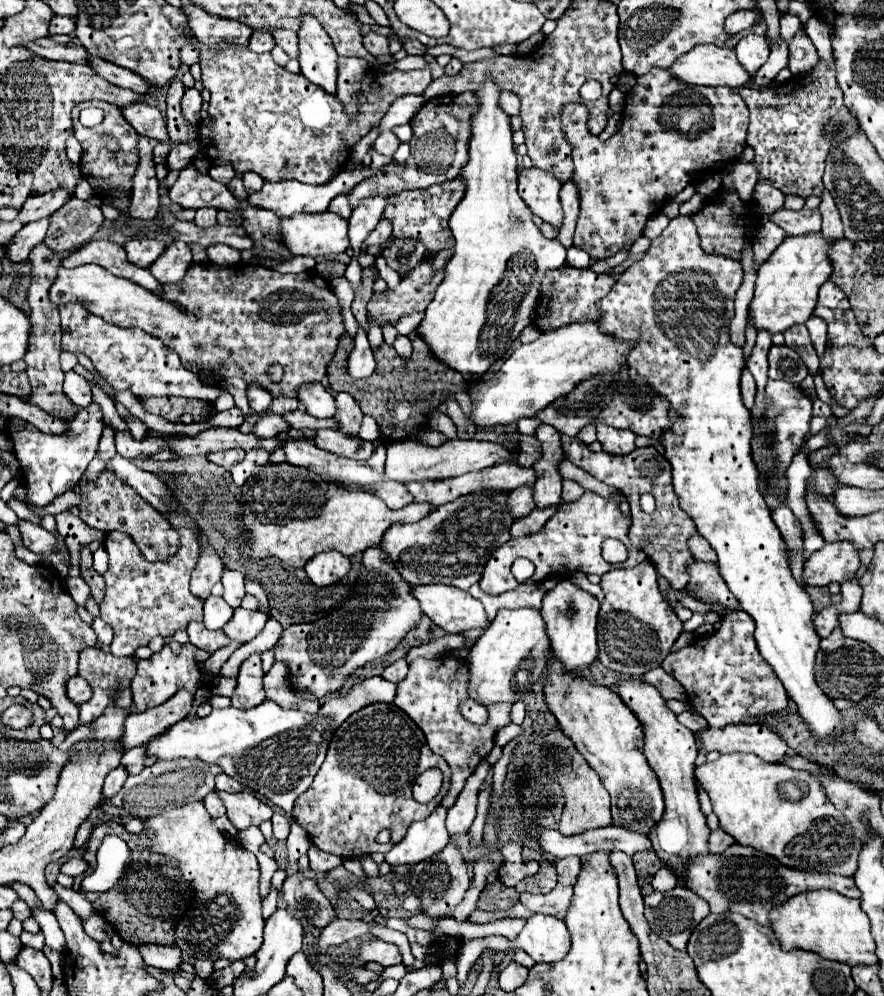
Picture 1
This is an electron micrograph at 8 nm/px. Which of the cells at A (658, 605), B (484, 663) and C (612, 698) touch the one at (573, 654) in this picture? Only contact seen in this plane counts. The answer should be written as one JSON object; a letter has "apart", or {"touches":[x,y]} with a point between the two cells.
{"A":{"touches":[596,632]},"B":{"touches":[545,629]},"C":{"touches":[563,664]}}

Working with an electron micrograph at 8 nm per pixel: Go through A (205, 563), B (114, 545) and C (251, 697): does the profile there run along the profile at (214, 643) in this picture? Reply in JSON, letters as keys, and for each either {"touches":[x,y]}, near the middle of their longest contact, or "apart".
{"A":"apart","B":{"touches":[191,622]},"C":"apart"}

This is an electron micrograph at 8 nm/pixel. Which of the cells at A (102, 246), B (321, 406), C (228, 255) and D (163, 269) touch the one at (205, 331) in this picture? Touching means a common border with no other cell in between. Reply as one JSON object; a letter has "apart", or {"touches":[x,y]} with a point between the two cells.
{"A":{"touches":[117,277]},"B":{"touches":[305,384]},"C":{"touches":[224,266]},"D":{"touches":[180,279]}}

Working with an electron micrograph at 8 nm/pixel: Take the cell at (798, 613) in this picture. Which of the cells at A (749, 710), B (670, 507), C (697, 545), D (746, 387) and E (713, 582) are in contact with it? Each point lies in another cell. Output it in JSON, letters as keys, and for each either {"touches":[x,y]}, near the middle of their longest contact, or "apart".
{"A":{"touches":[761,654]},"B":{"touches":[677,498]},"C":{"touches":[711,546]},"D":{"touches":[740,391]},"E":{"touches":[727,586]}}

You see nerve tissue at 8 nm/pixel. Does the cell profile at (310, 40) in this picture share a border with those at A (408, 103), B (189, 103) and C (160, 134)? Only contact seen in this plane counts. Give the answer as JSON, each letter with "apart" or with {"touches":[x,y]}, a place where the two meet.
{"A":"apart","B":"apart","C":"apart"}

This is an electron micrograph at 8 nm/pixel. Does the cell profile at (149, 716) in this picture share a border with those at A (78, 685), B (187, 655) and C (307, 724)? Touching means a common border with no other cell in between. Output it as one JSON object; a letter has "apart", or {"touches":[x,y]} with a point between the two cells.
{"A":"apart","B":{"touches":[165,701]},"C":{"touches":[166,729]}}

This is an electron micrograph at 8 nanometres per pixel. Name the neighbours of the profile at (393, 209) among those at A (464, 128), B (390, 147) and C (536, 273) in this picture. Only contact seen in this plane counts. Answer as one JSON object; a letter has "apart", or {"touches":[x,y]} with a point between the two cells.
{"A":{"touches":[422,188]},"B":"apart","C":{"touches":[455,208]}}

